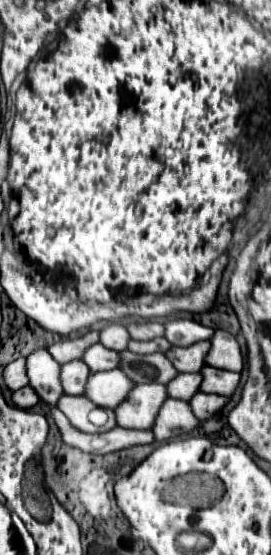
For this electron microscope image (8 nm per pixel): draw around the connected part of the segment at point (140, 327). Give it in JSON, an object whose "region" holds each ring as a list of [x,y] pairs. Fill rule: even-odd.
{"region":[[[152,320],[126,324],[126,330],[134,340],[152,340],[152,338],[158,338],[164,334],[164,326],[160,322],[152,322]]]}

